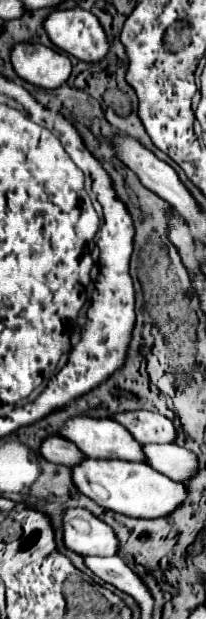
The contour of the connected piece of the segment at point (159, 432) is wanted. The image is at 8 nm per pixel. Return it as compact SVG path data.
M125 411L111 417L119 421L143 445L147 443L175 443L177 429L171 419L153 411Z

